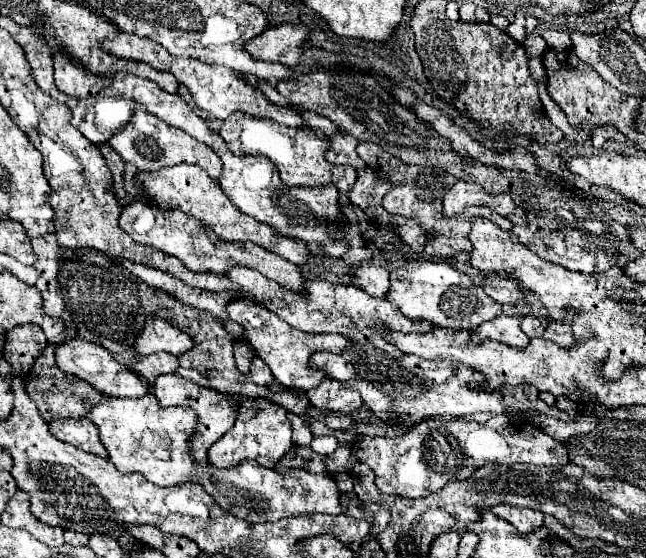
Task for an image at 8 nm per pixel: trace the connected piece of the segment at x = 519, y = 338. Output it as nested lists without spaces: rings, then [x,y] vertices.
[[[499,316],[495,320],[489,320],[487,324],[473,330],[473,338],[475,338],[475,342],[491,338],[491,340],[505,342],[509,346],[519,346],[519,348],[525,348],[527,340],[529,340],[529,336],[521,330],[519,318],[515,318],[515,316]]]

